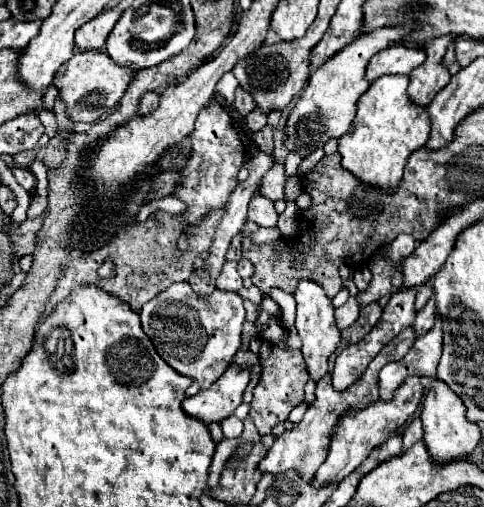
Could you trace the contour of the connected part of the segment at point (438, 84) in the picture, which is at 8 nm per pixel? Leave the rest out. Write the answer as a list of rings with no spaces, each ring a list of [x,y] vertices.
[[[444,35],[438,39],[430,39],[426,43],[424,47],[428,55],[426,61],[410,73],[408,95],[410,95],[410,101],[414,101],[414,105],[426,107],[434,99],[434,95],[448,85],[450,73],[442,65],[442,57],[446,53],[446,47],[452,43],[452,39],[454,35]]]

